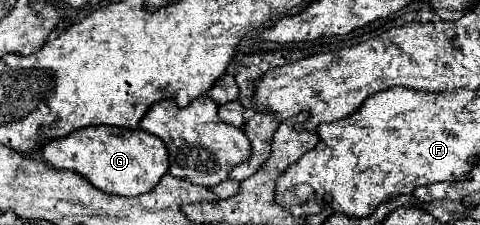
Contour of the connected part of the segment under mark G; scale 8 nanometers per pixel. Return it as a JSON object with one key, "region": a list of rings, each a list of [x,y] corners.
{"region":[[[88,126],[66,138],[52,140],[40,150],[44,160],[54,168],[68,168],[88,178],[96,188],[108,194],[140,196],[150,192],[168,172],[166,144],[144,130],[124,130],[116,126]]]}

